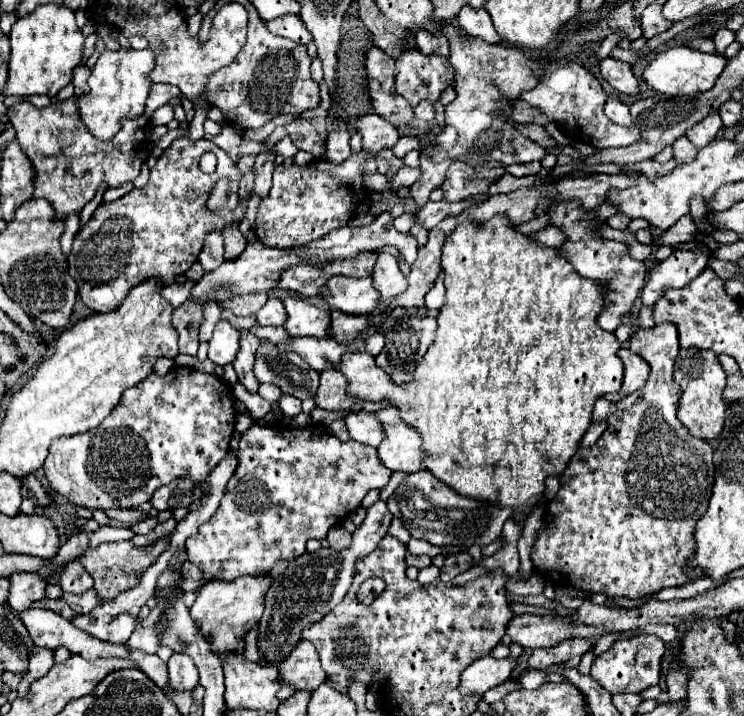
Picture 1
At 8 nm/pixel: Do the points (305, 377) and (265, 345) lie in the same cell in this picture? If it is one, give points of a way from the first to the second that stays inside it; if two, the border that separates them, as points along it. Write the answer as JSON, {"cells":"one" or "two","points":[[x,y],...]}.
{"cells":"one","points":[[280,368]]}

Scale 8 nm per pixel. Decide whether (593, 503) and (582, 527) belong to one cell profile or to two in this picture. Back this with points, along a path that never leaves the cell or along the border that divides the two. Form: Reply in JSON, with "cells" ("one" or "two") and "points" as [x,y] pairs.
{"cells":"one","points":[[597,520]]}

